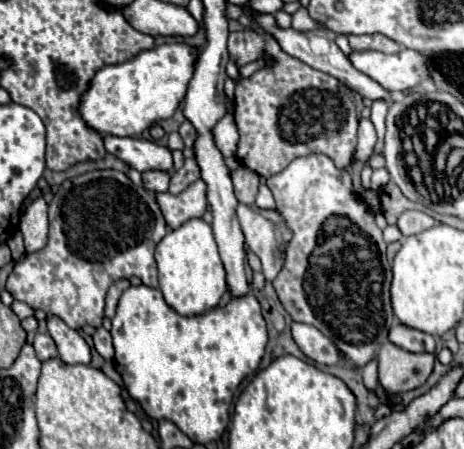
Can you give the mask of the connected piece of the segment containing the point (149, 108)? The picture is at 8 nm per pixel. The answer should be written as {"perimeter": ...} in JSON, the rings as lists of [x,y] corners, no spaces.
{"perimeter":[[[164,44],[140,52],[134,60],[104,66],[90,80],[88,90],[80,96],[80,116],[88,128],[110,136],[140,136],[154,122],[166,120],[174,114],[186,94],[194,72],[198,50],[186,44]]]}

